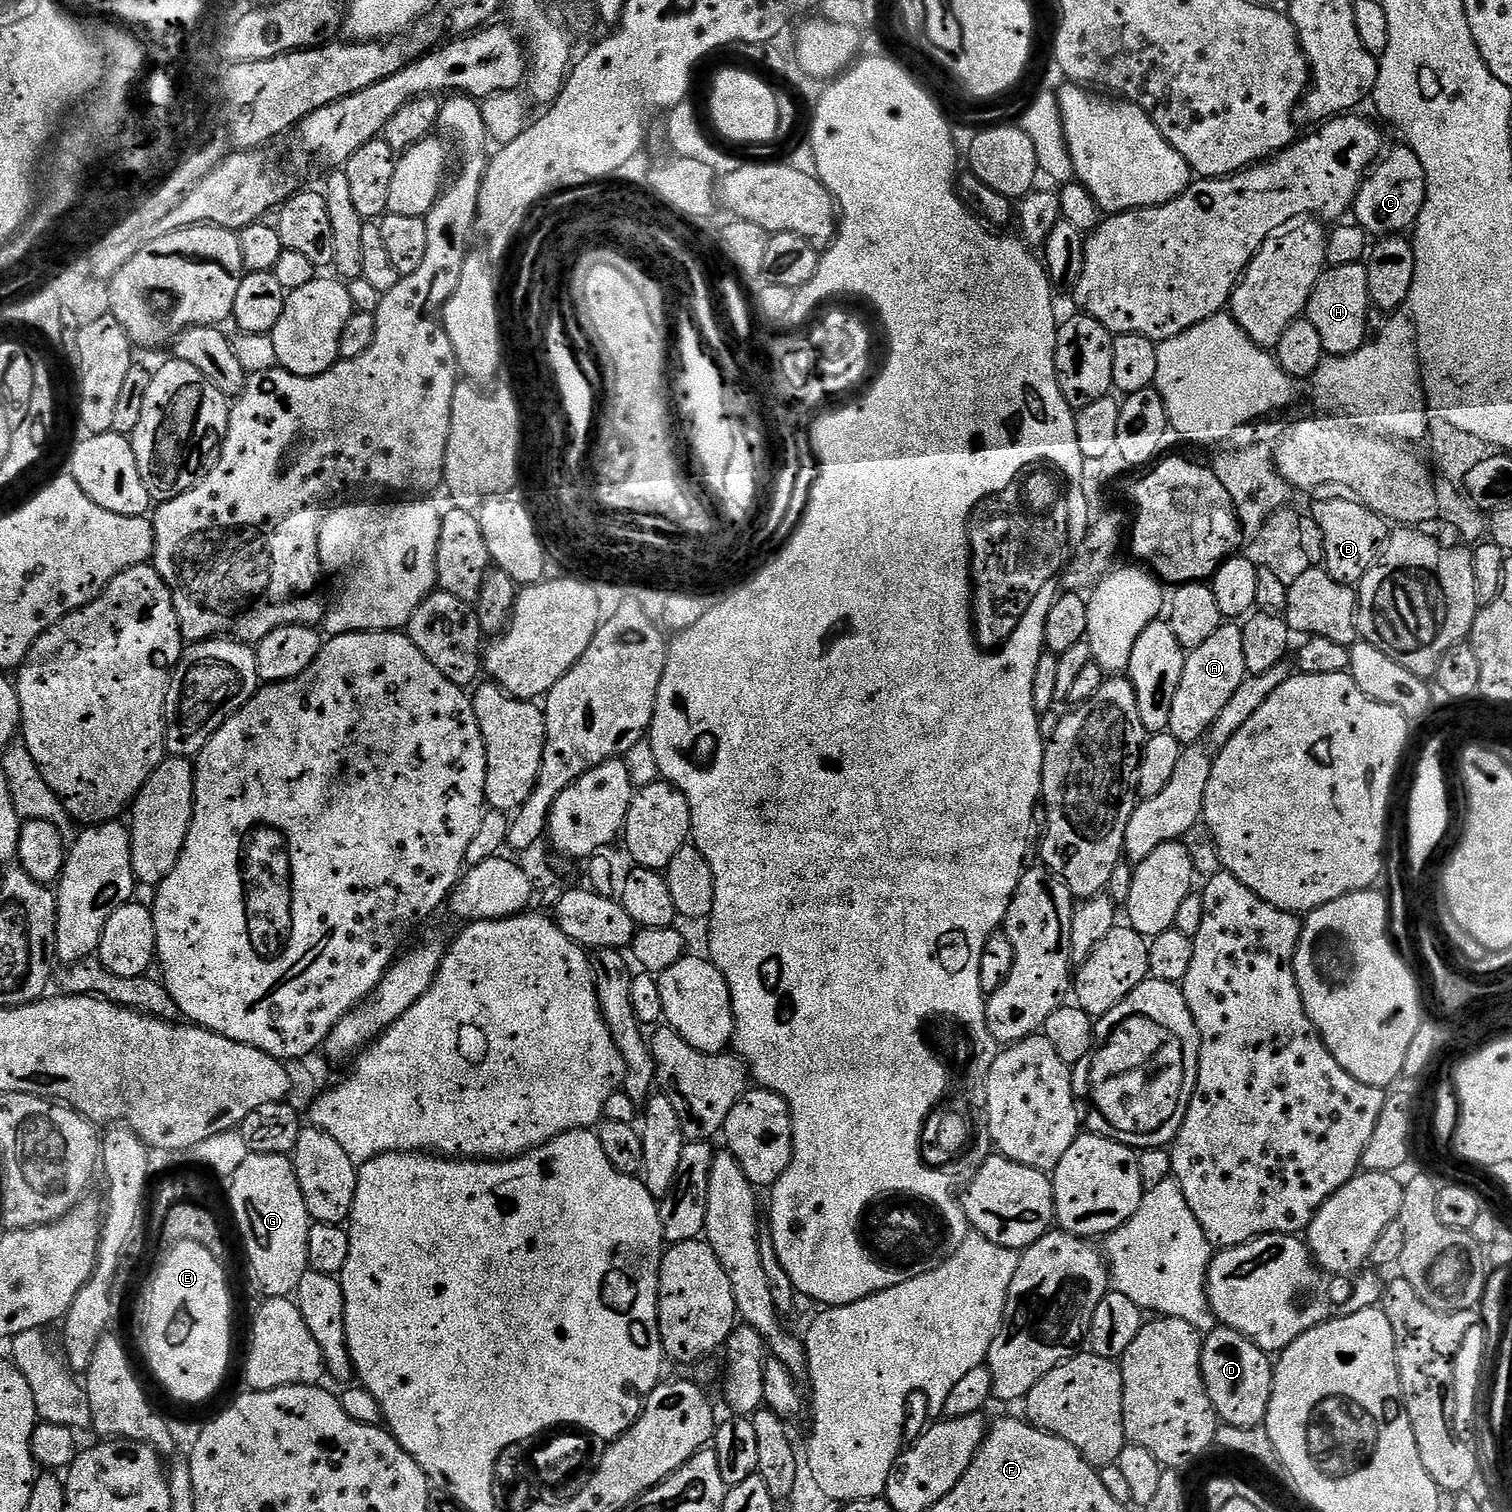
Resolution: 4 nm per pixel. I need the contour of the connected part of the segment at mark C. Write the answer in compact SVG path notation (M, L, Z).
M1407 146L1383 153L1368 170L1360 184L1354 205L1354 220L1369 237L1399 236L1415 229L1416 219L1426 202L1426 170L1418 162L1418 154Z

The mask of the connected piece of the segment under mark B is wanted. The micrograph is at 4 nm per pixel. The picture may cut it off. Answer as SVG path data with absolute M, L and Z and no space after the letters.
M1347 499L1324 500L1321 504L1313 506L1310 516L1318 522L1324 535L1323 567L1330 574L1330 578L1334 578L1334 582L1358 586L1363 582L1364 575L1375 566L1384 547L1388 545L1390 524L1359 500Z

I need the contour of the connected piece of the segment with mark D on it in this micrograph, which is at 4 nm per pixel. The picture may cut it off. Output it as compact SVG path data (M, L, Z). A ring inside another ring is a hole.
M1223 1326L1204 1336L1200 1369L1217 1417L1230 1426L1259 1428L1266 1418L1272 1397L1273 1361L1250 1338ZM1269 1360L1269 1361L1268 1361Z

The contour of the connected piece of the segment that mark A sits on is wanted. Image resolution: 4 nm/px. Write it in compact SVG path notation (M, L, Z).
M1236 622L1221 623L1220 628L1202 642L1202 646L1187 653L1182 682L1178 685L1178 694L1174 694L1174 710L1170 710L1167 732L1181 746L1203 741L1209 735L1214 718L1218 718L1222 706L1230 702L1234 690L1242 686L1247 675L1246 654L1242 654L1242 627Z

